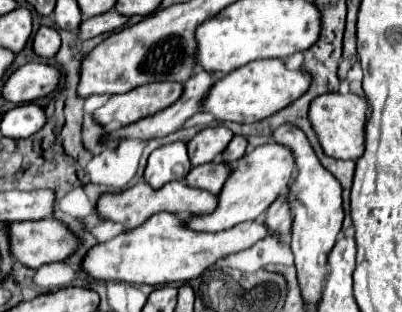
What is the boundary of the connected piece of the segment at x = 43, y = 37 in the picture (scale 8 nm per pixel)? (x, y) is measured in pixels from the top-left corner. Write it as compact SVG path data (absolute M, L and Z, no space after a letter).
M42 25L34 37L34 51L40 57L54 57L60 49L60 35L56 29Z

